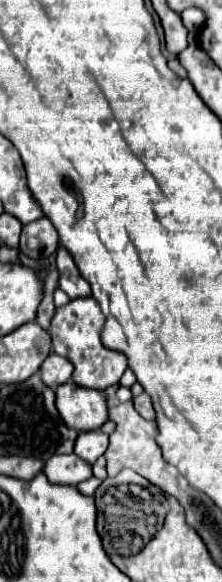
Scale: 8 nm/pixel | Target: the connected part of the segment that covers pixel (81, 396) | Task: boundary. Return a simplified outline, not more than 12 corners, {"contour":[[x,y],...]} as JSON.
{"contour":[[73,381],[57,387],[55,403],[75,431],[109,419],[105,391]]}

